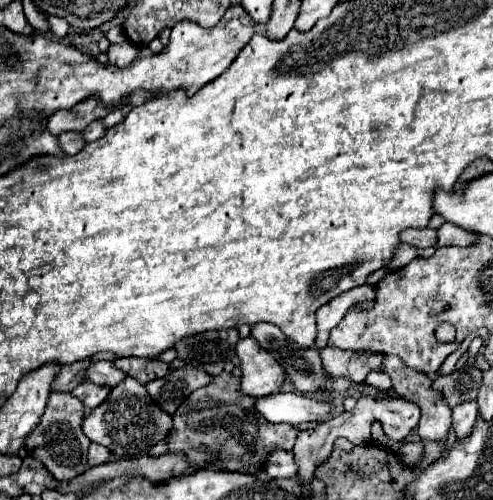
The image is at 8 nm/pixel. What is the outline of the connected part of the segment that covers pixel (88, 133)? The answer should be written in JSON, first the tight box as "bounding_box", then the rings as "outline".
{"bounding_box":[83,121,107,141],"outline":[[[95,121],[95,123],[91,123],[91,125],[83,131],[83,137],[85,137],[87,141],[97,141],[97,139],[101,139],[105,133],[107,133],[107,127],[105,127],[101,121]]]}

